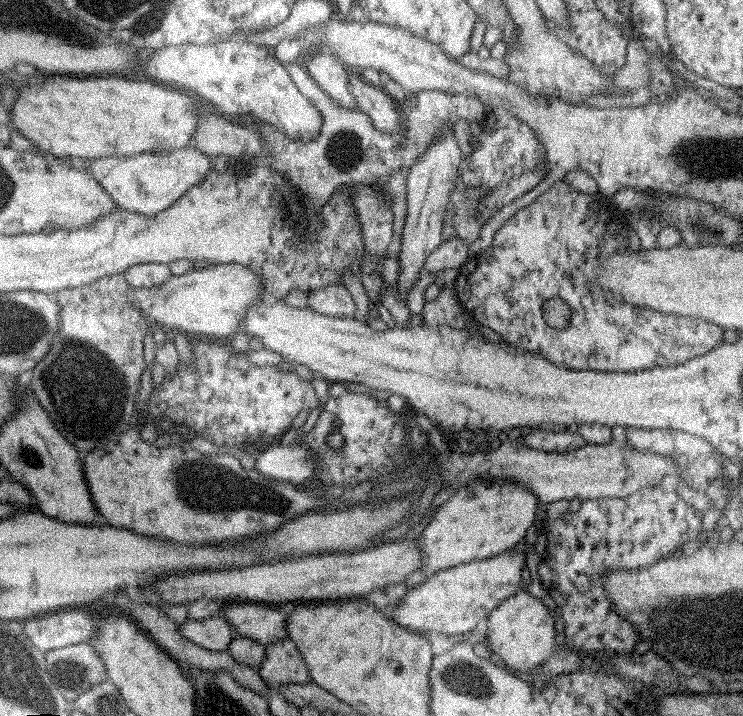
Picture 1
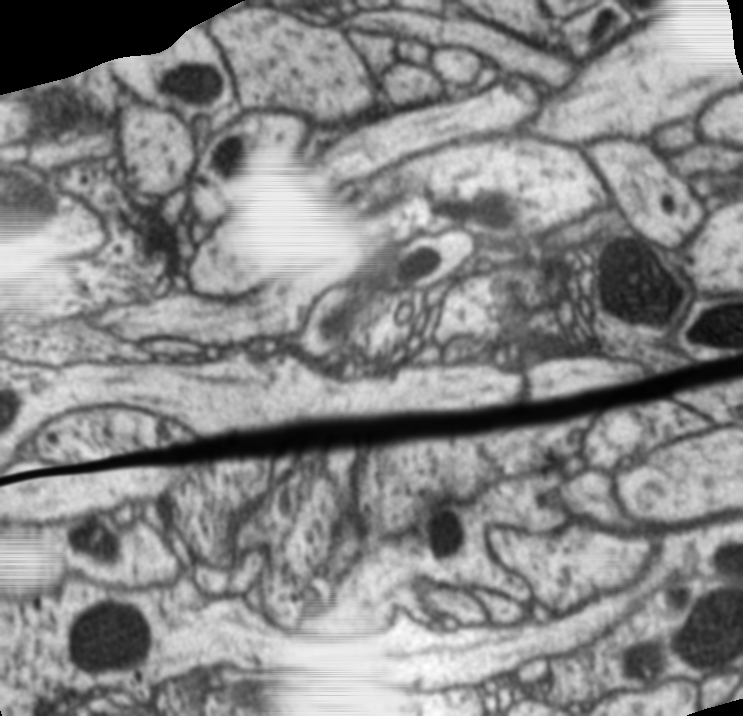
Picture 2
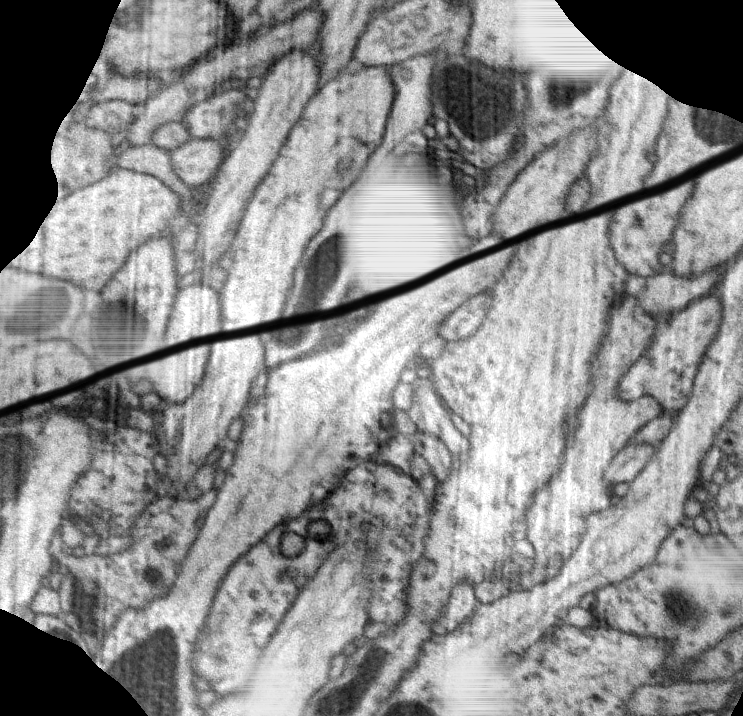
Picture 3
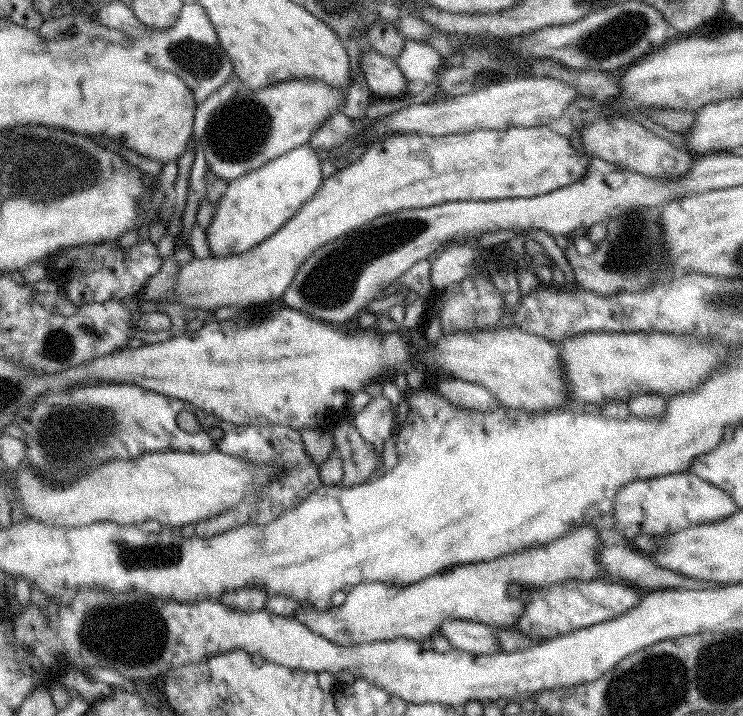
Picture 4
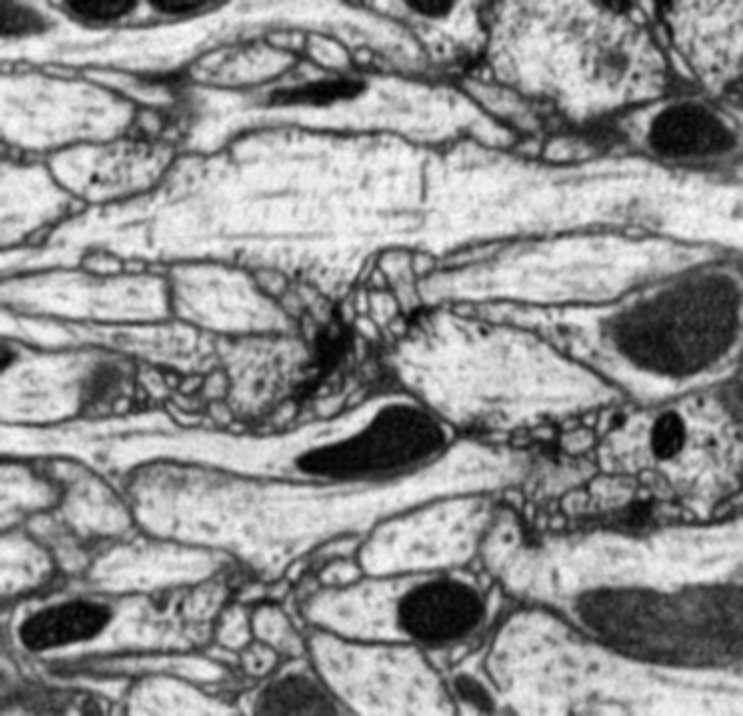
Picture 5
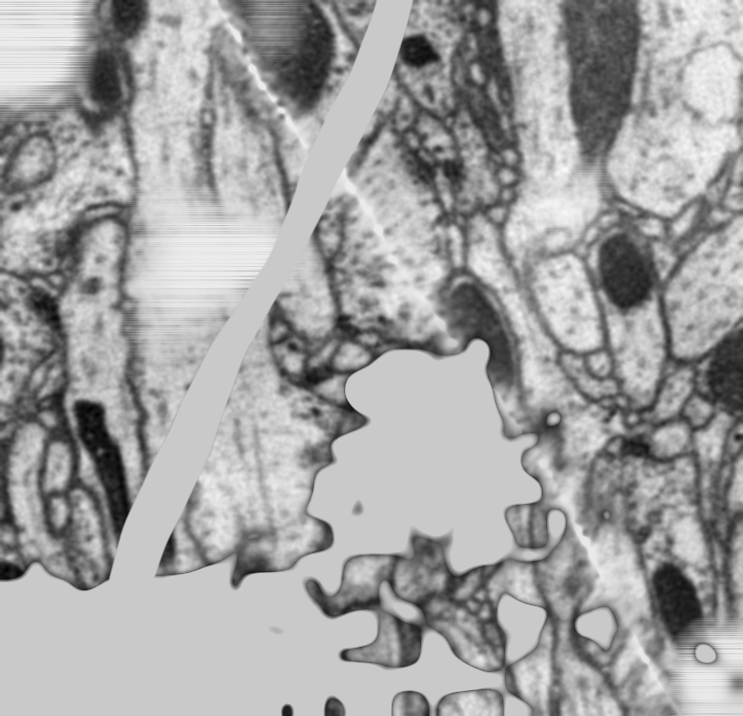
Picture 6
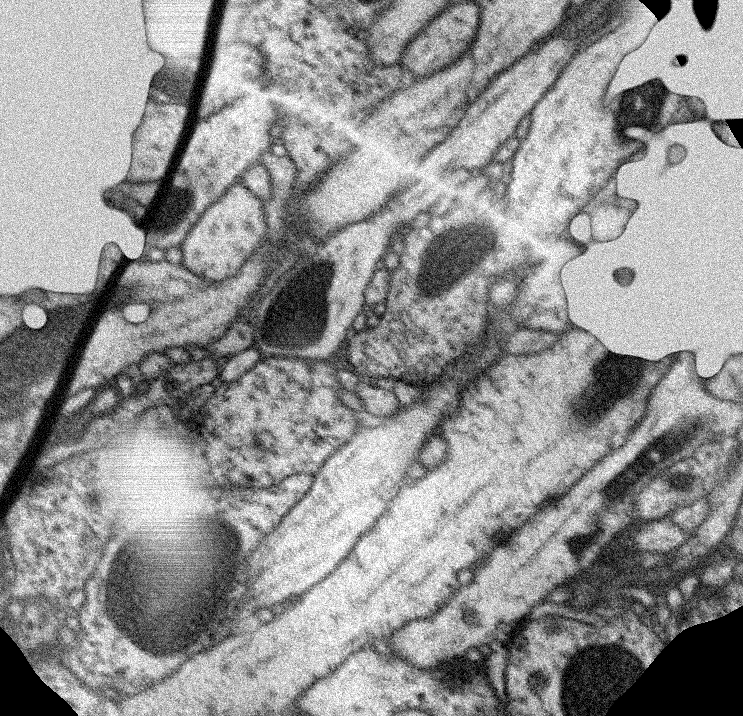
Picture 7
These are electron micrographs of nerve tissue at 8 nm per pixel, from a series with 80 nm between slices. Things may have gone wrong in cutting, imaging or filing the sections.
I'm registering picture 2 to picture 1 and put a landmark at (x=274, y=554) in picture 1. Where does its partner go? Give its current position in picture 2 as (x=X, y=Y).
(x=426, y=156)

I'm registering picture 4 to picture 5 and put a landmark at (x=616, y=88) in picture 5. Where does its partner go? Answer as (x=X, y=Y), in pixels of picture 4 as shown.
(x=211, y=673)

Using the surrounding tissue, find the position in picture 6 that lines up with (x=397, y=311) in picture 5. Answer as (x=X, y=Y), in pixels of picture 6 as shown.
(x=345, y=344)

